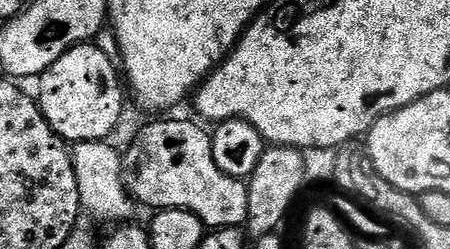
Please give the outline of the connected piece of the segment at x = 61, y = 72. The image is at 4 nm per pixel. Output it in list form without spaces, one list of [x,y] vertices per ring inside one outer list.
[[[95,43],[75,45],[38,78],[38,104],[46,123],[68,143],[104,141],[120,125],[126,89],[117,62],[106,59]]]

